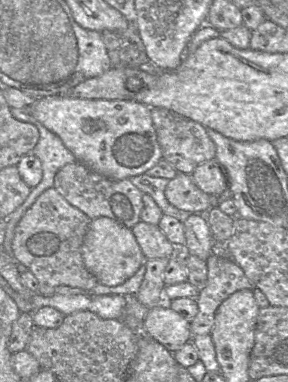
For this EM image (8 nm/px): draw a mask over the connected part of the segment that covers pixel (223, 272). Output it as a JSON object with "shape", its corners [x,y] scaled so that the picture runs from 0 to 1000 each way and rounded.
{"shape":[[[736,662],[715,694],[719,741],[688,767],[688,819],[660,840],[667,880],[729,874],[767,793],[819,762],[882,754],[837,699],[781,662]]]}

